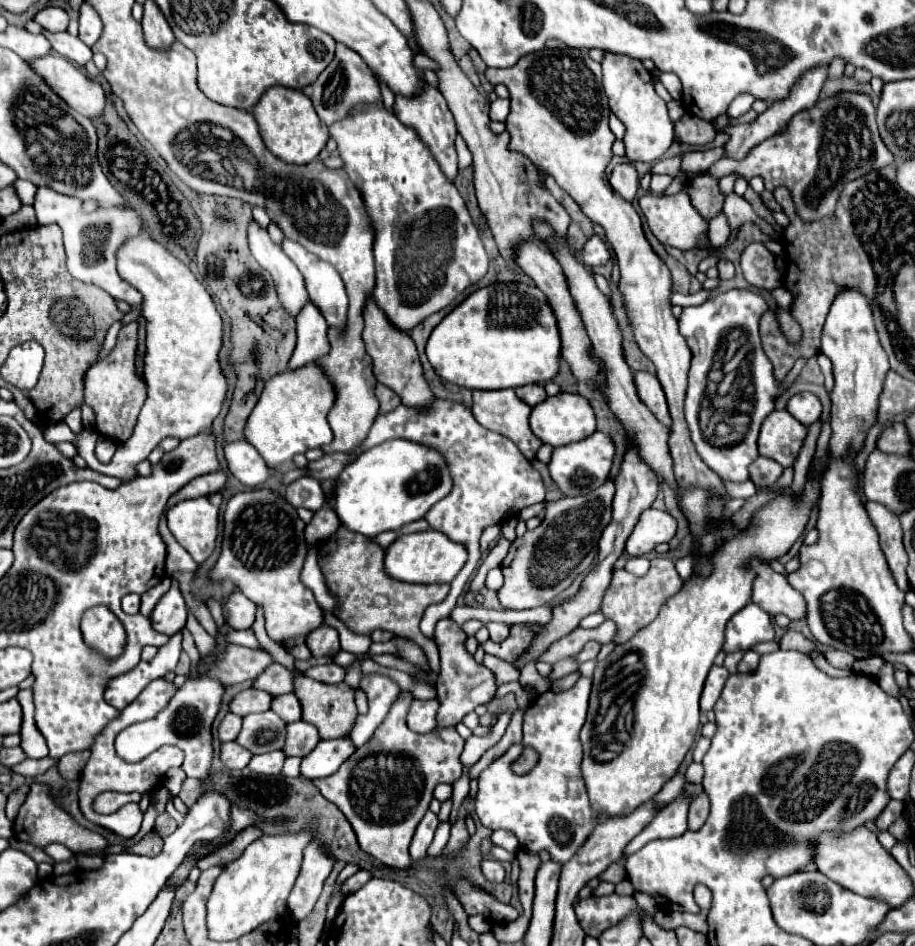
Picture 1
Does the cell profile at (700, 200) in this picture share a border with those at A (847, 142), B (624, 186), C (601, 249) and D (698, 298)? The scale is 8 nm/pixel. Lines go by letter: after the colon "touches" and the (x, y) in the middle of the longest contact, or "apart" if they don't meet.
A: touches (711, 175)
B: apart
C: apart
D: apart

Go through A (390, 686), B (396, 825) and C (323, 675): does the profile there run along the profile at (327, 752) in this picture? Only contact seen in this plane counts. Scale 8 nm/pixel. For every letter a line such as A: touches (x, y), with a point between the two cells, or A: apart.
A: touches (352, 741)
B: touches (337, 769)
C: apart

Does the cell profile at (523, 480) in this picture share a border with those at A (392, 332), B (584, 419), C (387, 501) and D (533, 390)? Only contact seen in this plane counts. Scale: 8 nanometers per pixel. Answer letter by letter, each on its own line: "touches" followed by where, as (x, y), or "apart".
A: touches (418, 406)
B: apart
C: touches (423, 444)
D: apart

